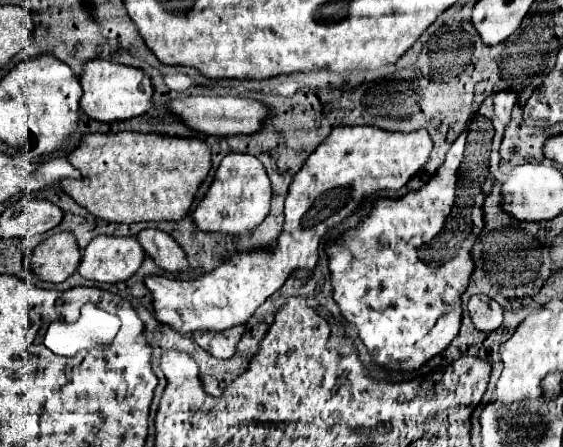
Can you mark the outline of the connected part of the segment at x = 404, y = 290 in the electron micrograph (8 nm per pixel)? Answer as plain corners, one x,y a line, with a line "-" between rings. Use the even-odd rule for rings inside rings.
498,91
498,93
492,93
490,97
486,97
482,101
482,105
478,107
478,115
474,115
468,123
468,127
460,133
460,137
452,143
450,151
446,153
446,159
442,163
442,167
430,177
430,181
426,185
422,185
418,191
410,191
408,195
404,195
402,199
378,199
372,207
372,213
362,221
362,225
354,231
348,231
342,239
338,239
336,243
330,245
328,249
328,259
330,259
330,271
332,271
332,287
334,287
334,301
338,303
344,319
356,327
358,331
358,337
360,341
364,343
364,347
368,349
368,353
376,359
378,365
388,365
392,361
402,361
402,369
404,371
414,371
414,369
420,369
428,359
432,359
434,355
442,353
448,343
458,335
458,329
460,329
460,317
462,317
462,303
460,303
460,295
464,293
466,285
468,285
468,279
470,279
470,273
474,269
474,263
472,263
472,245
482,229
482,199
490,193
490,187
492,187
492,169
498,167
500,163
500,153
498,153
498,147
500,147
500,139
502,139
502,133
504,133
504,127
506,123
510,121
510,111
512,107
516,105
516,99
518,95
514,91

